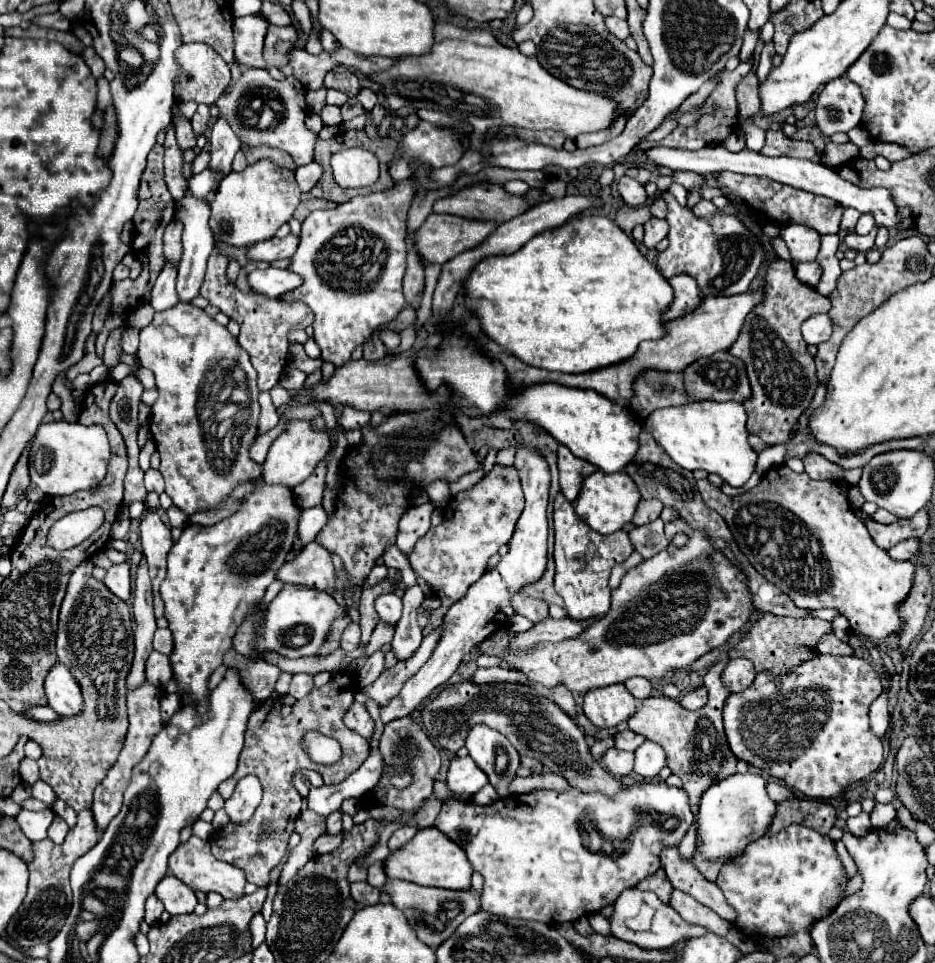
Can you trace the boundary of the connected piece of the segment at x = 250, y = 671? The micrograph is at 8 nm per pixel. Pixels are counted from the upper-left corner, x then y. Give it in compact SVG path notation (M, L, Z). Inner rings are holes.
M234 648L226 652L224 666L236 666L242 672L242 678L248 686L248 690L254 694L256 700L266 700L274 692L276 680L280 676L280 668L266 662L266 660L250 660L238 654Z

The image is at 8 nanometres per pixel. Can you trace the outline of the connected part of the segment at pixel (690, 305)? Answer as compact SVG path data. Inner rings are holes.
M678 274L674 278L668 280L670 286L674 288L674 302L670 306L670 310L666 310L664 318L666 320L676 320L676 318L682 318L690 312L694 312L700 302L702 302L702 296L698 292L698 286L694 282L694 278L690 278L688 274Z

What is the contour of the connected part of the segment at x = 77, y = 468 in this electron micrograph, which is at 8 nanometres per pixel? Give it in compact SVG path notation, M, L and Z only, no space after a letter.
M46 422L40 424L32 444L30 444L30 478L32 484L38 486L44 494L74 494L78 490L88 490L98 486L106 476L106 466L110 460L110 444L106 430L102 426L84 426L80 422Z

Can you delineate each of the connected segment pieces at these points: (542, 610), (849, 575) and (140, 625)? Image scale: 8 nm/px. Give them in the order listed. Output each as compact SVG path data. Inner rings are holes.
M520 592L520 594L516 594L516 596L512 598L512 606L514 606L514 610L516 610L518 614L526 616L526 618L532 620L532 622L542 622L544 618L550 616L546 602L540 602L540 600L536 600L536 598L528 598L524 592Z
M772 468L768 474L764 474L756 488L736 498L728 498L708 480L698 480L698 492L704 504L726 520L734 542L756 568L756 572L778 586L784 594L788 594L798 608L834 608L840 612L840 616L848 618L852 632L868 636L870 640L882 640L902 630L898 608L914 584L916 566L912 562L892 560L888 552L872 542L866 526L856 518L848 498L834 482L818 482L810 480L808 474L796 474L786 468Z
M142 558L138 564L132 612L134 612L134 620L136 620L136 632L134 632L136 656L132 662L132 670L128 674L128 686L136 688L146 678L144 662L146 662L148 654L152 652L152 638L156 632L156 618L154 618L154 608L152 608L152 584L150 584L150 576L148 576L146 558Z

